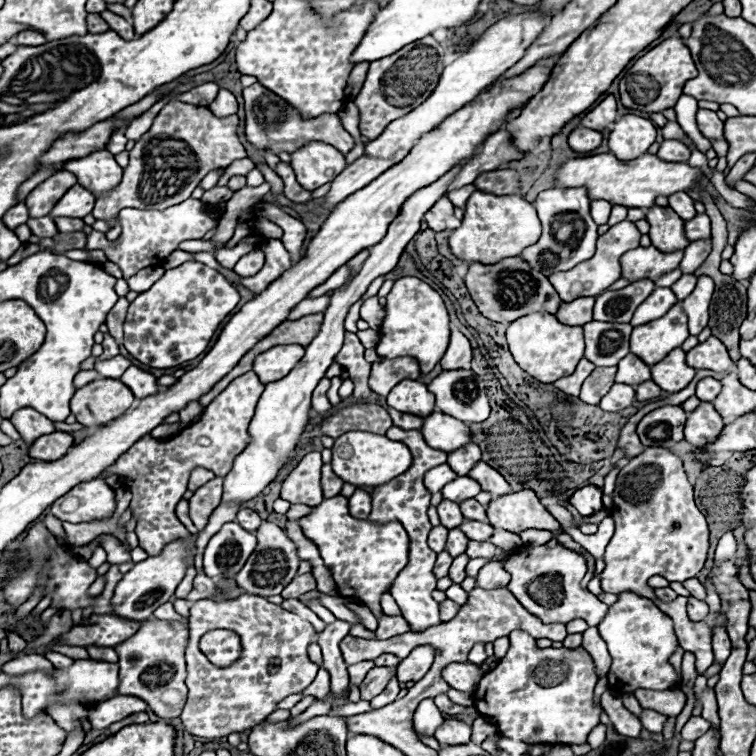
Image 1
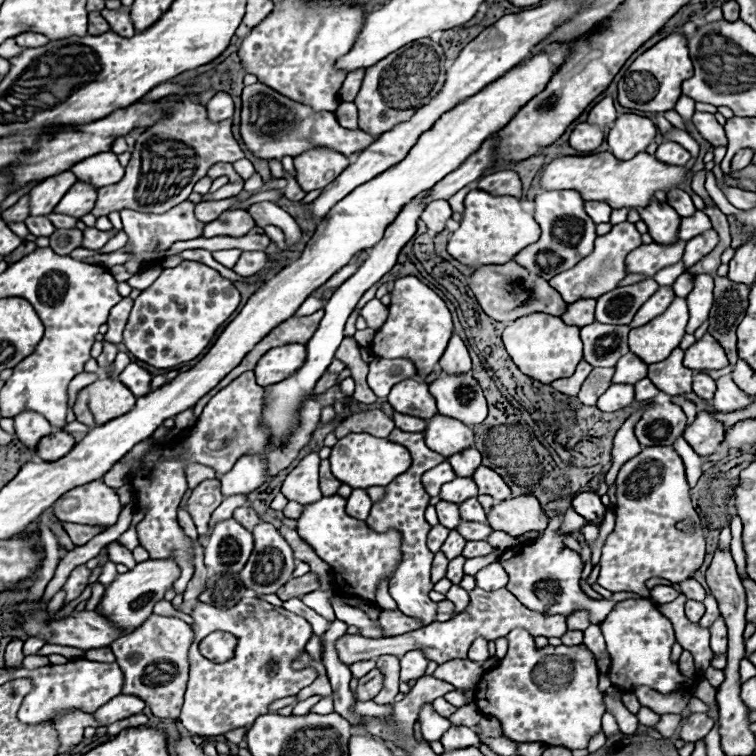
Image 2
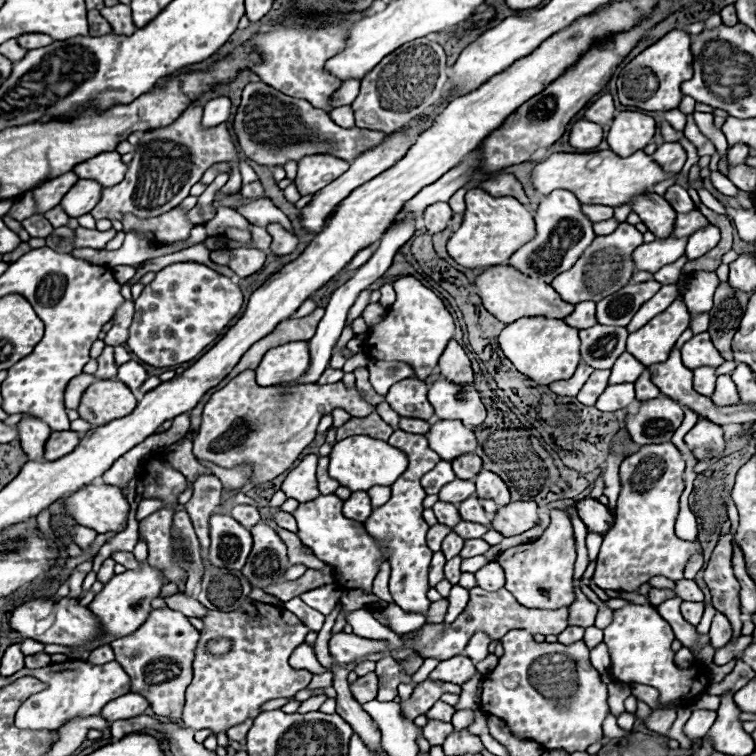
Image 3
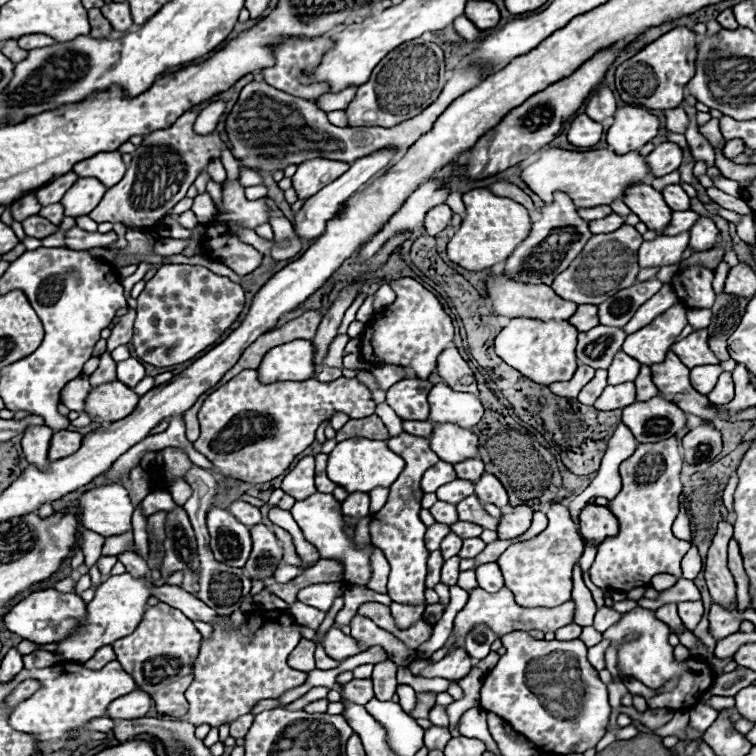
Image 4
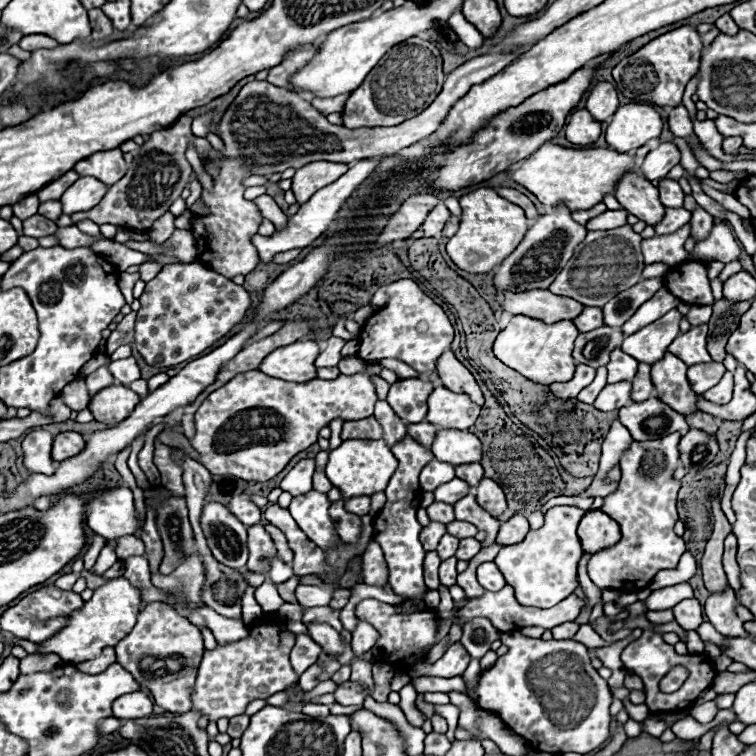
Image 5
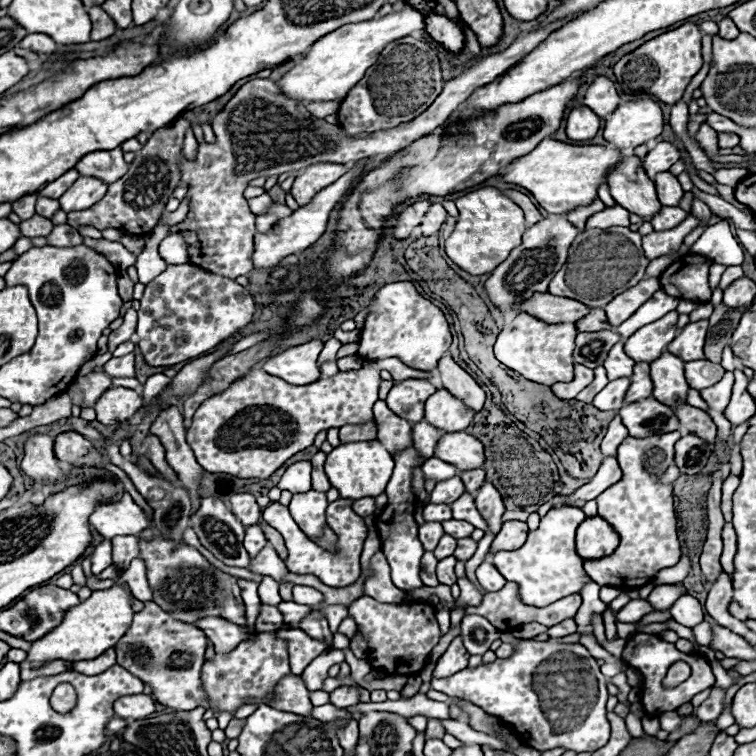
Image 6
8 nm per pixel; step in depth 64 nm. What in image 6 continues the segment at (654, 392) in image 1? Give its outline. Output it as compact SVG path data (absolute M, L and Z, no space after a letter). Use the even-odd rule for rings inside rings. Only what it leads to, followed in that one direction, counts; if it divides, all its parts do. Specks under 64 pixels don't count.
M638 362L634 366L634 374L630 378L632 384L630 384L630 390L626 394L624 404L630 404L634 400L644 400L644 398L652 396L652 380L650 380L648 370L650 370L650 366L646 362Z

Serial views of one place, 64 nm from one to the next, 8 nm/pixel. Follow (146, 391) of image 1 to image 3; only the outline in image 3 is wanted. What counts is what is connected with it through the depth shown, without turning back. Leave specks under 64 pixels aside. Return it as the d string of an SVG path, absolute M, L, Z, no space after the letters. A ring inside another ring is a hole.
M130 360L130 362L126 362L126 364L122 364L122 366L118 368L118 376L116 376L116 378L122 380L134 394L138 394L140 386L146 382L148 374L146 374L146 370L144 370L138 362Z

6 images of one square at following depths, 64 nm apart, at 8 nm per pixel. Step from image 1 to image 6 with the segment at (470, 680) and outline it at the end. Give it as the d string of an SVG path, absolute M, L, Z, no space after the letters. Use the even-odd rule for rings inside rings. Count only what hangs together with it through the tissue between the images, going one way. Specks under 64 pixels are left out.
M456 636L452 640L452 644L448 646L448 650L436 662L436 668L434 668L432 676L434 678L448 678L448 676L460 672L462 668L466 668L468 666L468 658L470 658L470 654L466 652L466 648L462 644L462 638Z

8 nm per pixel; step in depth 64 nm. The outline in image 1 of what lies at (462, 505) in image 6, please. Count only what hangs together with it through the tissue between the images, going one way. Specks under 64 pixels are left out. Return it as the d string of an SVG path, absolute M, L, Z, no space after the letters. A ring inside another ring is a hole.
M468 498L468 500L460 502L460 508L462 508L464 518L478 520L478 522L486 522L486 508L480 502L476 502L474 498Z

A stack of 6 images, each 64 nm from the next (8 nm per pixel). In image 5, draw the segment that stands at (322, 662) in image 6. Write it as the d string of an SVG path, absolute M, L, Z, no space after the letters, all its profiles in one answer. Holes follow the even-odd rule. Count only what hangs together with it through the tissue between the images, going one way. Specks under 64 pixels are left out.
M314 664L314 668L308 668L308 670L300 676L300 682L298 682L298 684L300 684L304 690L312 690L312 688L318 684L318 682L316 682L316 676L318 676L320 672L322 672L322 668L320 668L318 664Z

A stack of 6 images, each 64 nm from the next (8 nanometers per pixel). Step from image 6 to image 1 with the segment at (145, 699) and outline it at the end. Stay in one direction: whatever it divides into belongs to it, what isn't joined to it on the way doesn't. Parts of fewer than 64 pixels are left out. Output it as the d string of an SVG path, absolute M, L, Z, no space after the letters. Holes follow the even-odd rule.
M114 696L110 700L98 702L88 710L88 720L94 730L104 730L110 724L134 714L134 712L146 712L148 704L136 696Z

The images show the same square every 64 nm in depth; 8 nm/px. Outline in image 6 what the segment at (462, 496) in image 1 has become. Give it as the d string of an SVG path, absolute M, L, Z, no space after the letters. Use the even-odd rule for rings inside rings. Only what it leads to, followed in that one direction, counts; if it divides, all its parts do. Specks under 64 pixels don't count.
M458 476L450 478L450 480L442 480L434 486L432 490L432 496L430 496L430 502L434 504L452 504L454 500L458 500L458 496L462 496L466 492L462 480Z

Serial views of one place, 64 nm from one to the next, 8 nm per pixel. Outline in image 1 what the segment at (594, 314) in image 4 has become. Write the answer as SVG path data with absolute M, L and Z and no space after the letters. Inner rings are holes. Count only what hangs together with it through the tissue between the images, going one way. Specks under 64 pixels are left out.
M582 296L572 302L560 302L560 308L554 316L558 316L558 320L562 320L562 324L582 326L592 320L592 306L594 306L594 298Z

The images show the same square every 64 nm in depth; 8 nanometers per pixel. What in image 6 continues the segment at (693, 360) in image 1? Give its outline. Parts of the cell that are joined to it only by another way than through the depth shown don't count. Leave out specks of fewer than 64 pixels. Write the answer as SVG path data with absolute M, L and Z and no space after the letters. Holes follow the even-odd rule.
M708 320L690 322L680 334L668 344L668 352L678 354L684 362L690 360L704 360L704 340L706 340Z

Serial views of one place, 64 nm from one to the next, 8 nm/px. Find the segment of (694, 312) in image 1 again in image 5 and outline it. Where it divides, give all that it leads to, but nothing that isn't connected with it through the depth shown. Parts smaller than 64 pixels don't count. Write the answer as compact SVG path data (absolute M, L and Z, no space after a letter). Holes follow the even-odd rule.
M682 262L666 272L664 286L686 304L712 306L714 296L704 262Z

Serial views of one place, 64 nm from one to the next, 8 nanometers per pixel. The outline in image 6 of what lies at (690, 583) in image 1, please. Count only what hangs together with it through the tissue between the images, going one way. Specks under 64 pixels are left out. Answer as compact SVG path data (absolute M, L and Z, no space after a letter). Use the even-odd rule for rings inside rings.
M656 586L650 596L648 596L648 602L652 604L654 610L668 610L672 608L672 604L680 598L680 596L686 596L688 590L686 588L678 588L678 586Z

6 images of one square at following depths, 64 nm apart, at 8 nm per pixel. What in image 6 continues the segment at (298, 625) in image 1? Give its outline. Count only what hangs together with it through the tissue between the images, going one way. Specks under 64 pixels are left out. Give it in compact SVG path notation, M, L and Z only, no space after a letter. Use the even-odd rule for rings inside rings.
M256 632L254 638L240 642L228 654L214 654L212 660L206 660L202 666L202 690L206 692L208 710L214 714L230 712L236 714L240 706L246 704L246 698L266 698L274 692L278 682L290 674L288 664L288 646L286 640L278 638L276 632Z

